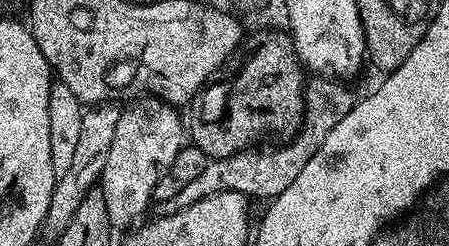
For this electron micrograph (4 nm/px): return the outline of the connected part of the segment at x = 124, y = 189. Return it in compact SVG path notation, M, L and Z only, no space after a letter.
M141 97L133 102L137 101L122 110L119 125L115 125L115 138L111 140L107 165L103 165L99 184L103 201L107 201L109 225L113 229L132 228L142 218L140 215L148 209L149 203L151 207L154 202L153 190L159 185L159 177L171 169L175 153L187 143L187 127L182 116L181 119L177 116L178 108L174 104L156 97Z

